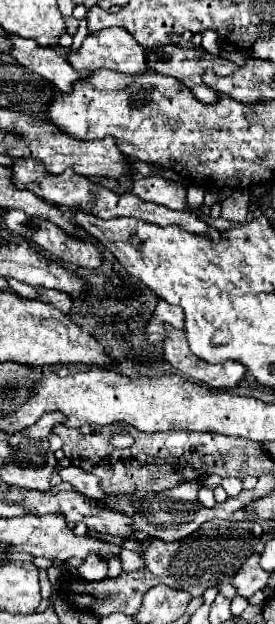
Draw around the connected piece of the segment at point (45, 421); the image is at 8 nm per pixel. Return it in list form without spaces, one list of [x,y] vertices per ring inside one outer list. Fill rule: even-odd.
[[[53,412],[53,414],[43,414],[31,428],[27,428],[27,430],[23,430],[23,432],[19,432],[21,436],[29,436],[29,438],[47,438],[51,432],[53,432],[53,428],[57,426],[57,424],[61,424],[65,418],[63,418],[63,414],[59,414],[59,412]]]

